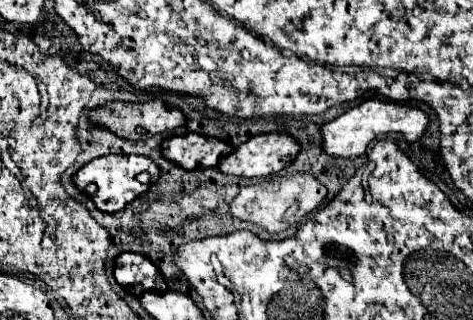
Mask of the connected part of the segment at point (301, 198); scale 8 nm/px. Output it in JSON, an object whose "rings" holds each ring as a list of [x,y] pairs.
{"rings":[[[295,173],[295,175],[283,175],[283,177],[267,177],[265,181],[257,185],[243,187],[239,195],[231,201],[229,211],[233,217],[255,223],[263,227],[269,233],[281,233],[289,225],[297,225],[305,215],[317,211],[321,203],[325,201],[327,189],[323,183],[319,183],[309,173]]]}

